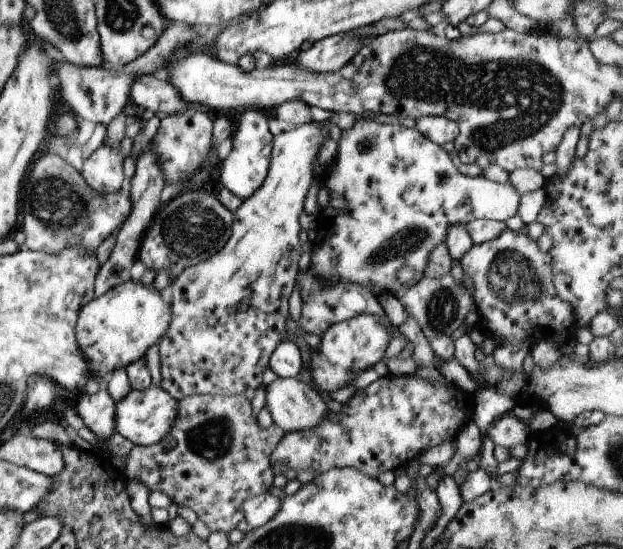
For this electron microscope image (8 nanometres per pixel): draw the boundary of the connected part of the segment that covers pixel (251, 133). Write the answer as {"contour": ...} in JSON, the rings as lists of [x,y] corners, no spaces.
{"contour":[[[246,109],[237,113],[231,137],[232,151],[226,159],[220,161],[215,171],[215,184],[245,200],[260,189],[269,170],[273,135],[268,129],[266,113],[258,109]]]}

